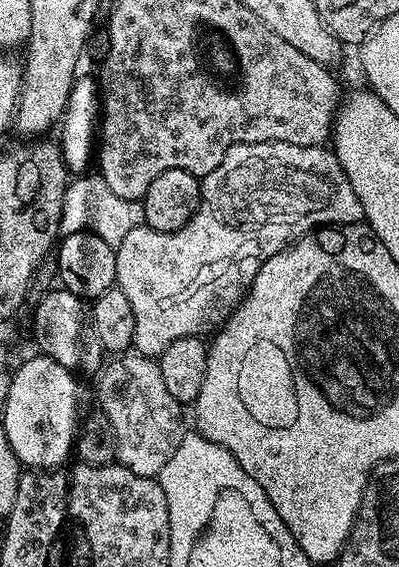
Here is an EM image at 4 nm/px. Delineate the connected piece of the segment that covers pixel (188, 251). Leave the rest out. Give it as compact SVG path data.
M279 140L256 142L255 144L237 144L228 150L228 154L224 154L224 162L220 162L220 166L216 166L216 170L212 170L206 176L201 177L200 183L202 197L198 203L196 214L180 230L161 232L155 228L143 226L130 231L124 237L124 242L116 245L116 287L124 290L128 303L132 306L132 315L136 318L136 334L132 348L139 356L157 358L161 356L164 350L168 350L168 346L172 346L172 342L176 342L176 338L205 337L207 334L213 333L226 323L228 317L237 308L238 303L250 291L251 282L256 278L260 266L264 266L264 262L268 258L272 258L277 252L289 248L294 241L305 236L307 232L313 232L315 228L357 224L363 219L360 198L356 198L356 192L352 190L352 182L348 182L348 174L344 174L344 170L333 151L326 146L317 148L292 146L288 142L280 142Z

